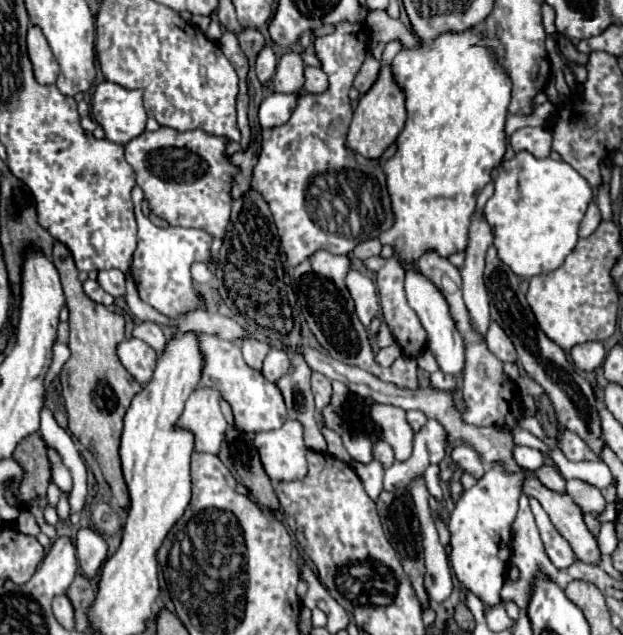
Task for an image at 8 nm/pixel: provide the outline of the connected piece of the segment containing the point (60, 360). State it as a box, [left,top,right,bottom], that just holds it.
[46,344,70,384]

